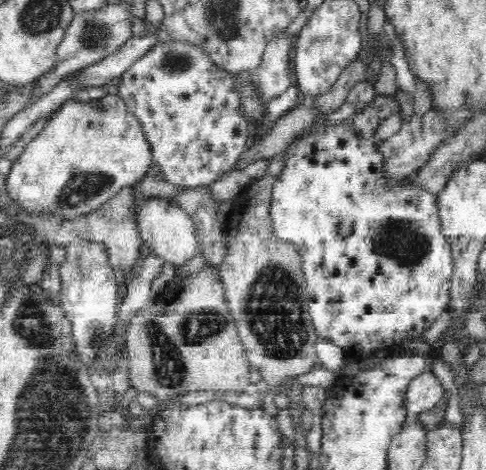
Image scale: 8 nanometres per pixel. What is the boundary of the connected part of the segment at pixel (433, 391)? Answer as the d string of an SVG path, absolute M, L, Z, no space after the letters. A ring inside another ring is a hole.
M432 371L414 377L404 392L405 407L409 416L416 417L439 405L445 398L444 387Z

